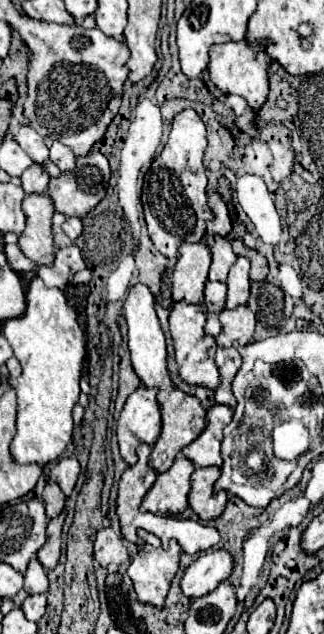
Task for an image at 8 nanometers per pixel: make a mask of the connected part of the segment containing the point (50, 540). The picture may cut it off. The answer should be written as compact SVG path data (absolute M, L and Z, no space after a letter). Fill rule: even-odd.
M61 512L57 518L53 518L47 526L47 542L43 544L43 548L37 552L39 562L43 564L45 570L53 570L59 562L59 554L61 554L61 528L65 522L65 512Z

